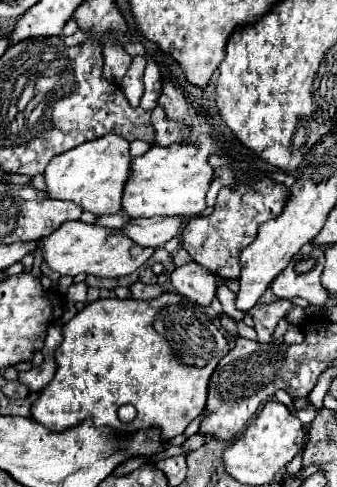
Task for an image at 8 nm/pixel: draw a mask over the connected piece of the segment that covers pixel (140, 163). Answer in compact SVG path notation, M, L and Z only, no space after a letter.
M203 135L203 147L199 145L153 145L145 155L133 159L133 173L125 185L123 209L135 217L155 215L183 215L197 217L207 207L205 195L213 181L213 167L209 165L211 155L223 155L221 147L211 135Z

